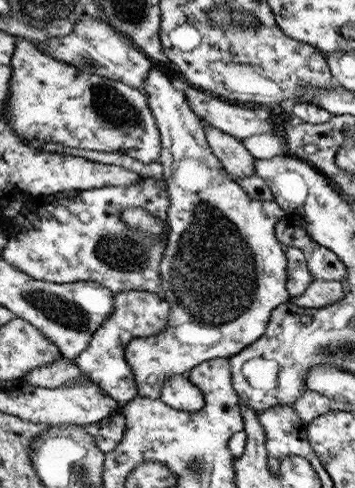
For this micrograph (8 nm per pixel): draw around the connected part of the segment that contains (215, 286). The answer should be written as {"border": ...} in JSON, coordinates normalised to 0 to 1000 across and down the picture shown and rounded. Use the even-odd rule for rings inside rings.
{"border":[[[442,137],[423,141],[408,180],[408,193],[420,201],[423,221],[431,225],[434,242],[442,250],[442,264],[454,268],[456,314],[445,332],[459,340],[462,373],[479,398],[473,443],[476,490],[468,494],[470,527],[459,531],[459,592],[470,592],[470,600],[454,600],[451,605],[465,605],[470,617],[482,617],[482,641],[470,674],[437,691],[392,693],[369,699],[366,707],[358,709],[355,732],[361,740],[366,740],[369,758],[380,764],[377,773],[386,775],[386,787],[392,791],[389,814],[448,818],[456,814],[456,799],[468,779],[479,777],[482,770],[532,764],[577,740],[659,732],[668,723],[682,721],[682,715],[704,711],[749,686],[749,674],[761,666],[761,650],[772,633],[780,631],[783,625],[808,621],[820,609],[808,590],[814,576],[811,531],[803,531],[806,518],[797,518],[797,506],[792,506],[792,496],[783,492],[777,477],[783,453],[817,434],[797,432],[775,412],[735,412],[710,406],[704,398],[662,371],[659,363],[637,352],[625,332],[617,330],[614,320],[592,303],[589,291],[577,289],[577,260],[572,260],[572,252],[566,252],[566,242],[546,230],[544,221],[538,221],[521,191],[499,186],[499,182],[476,170],[476,158],[470,158],[454,141],[442,141]]]}

